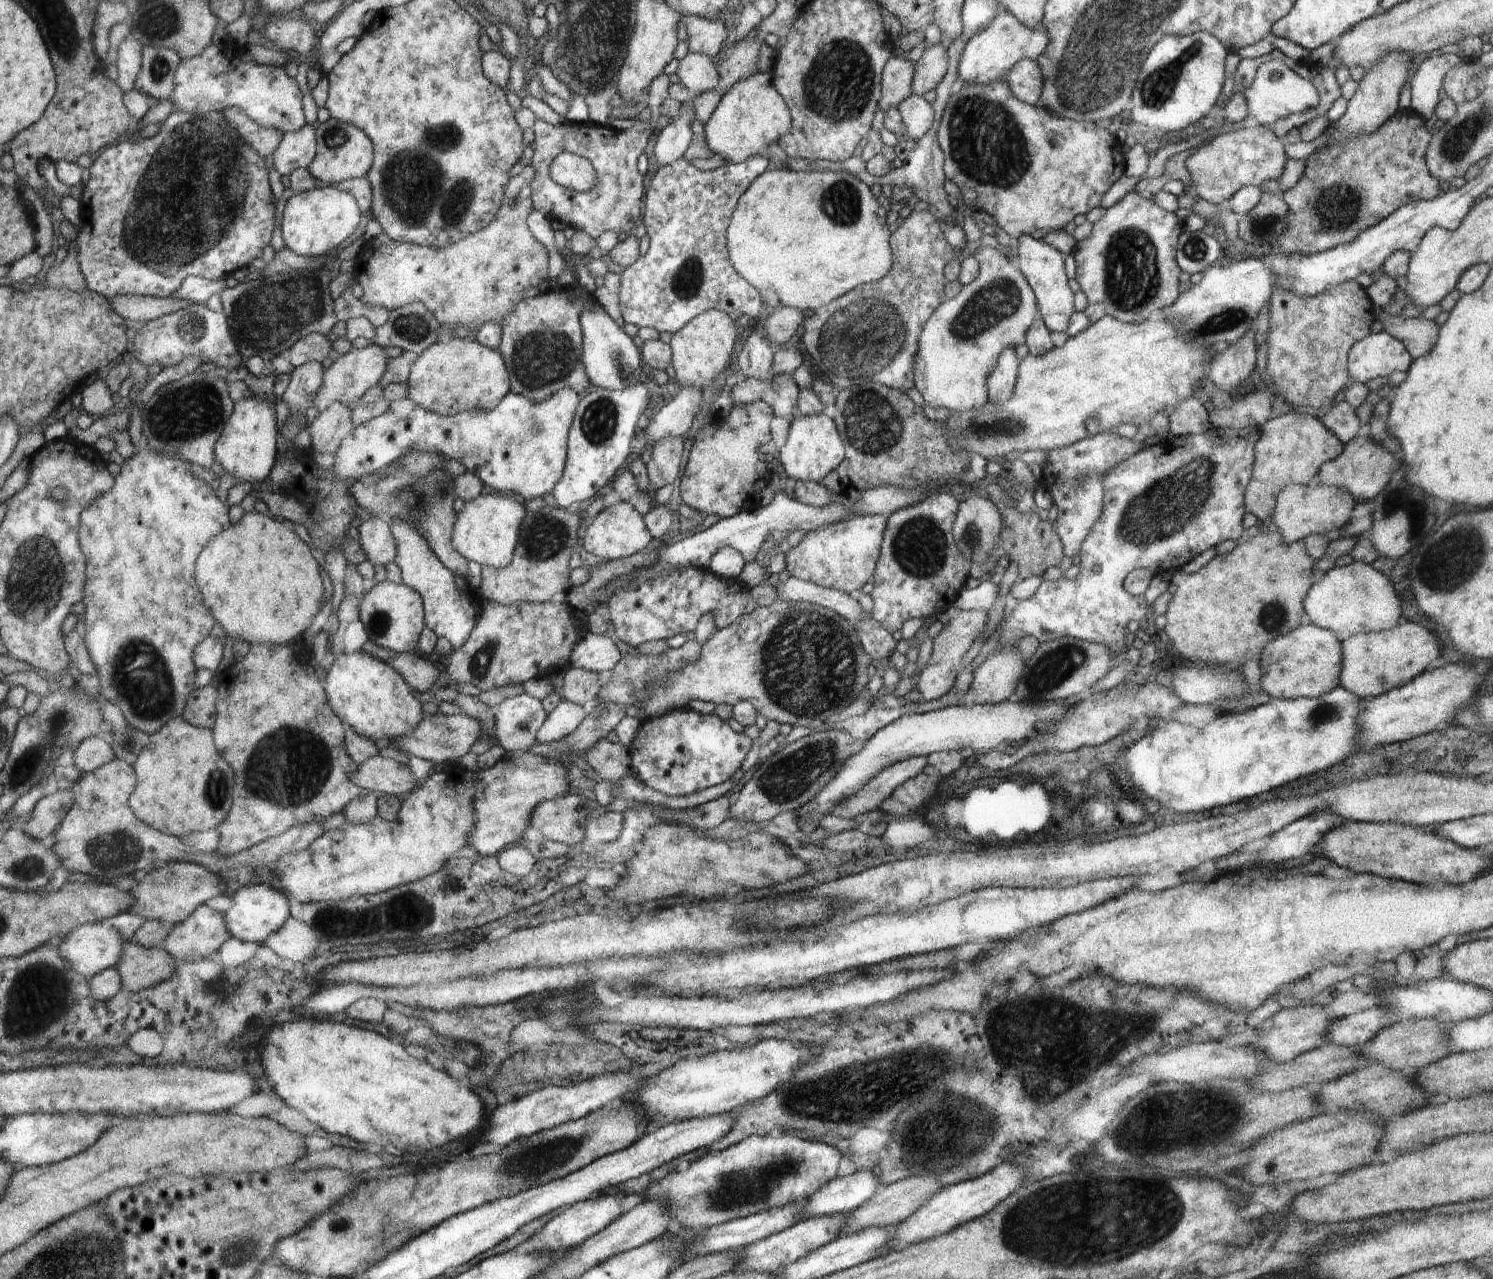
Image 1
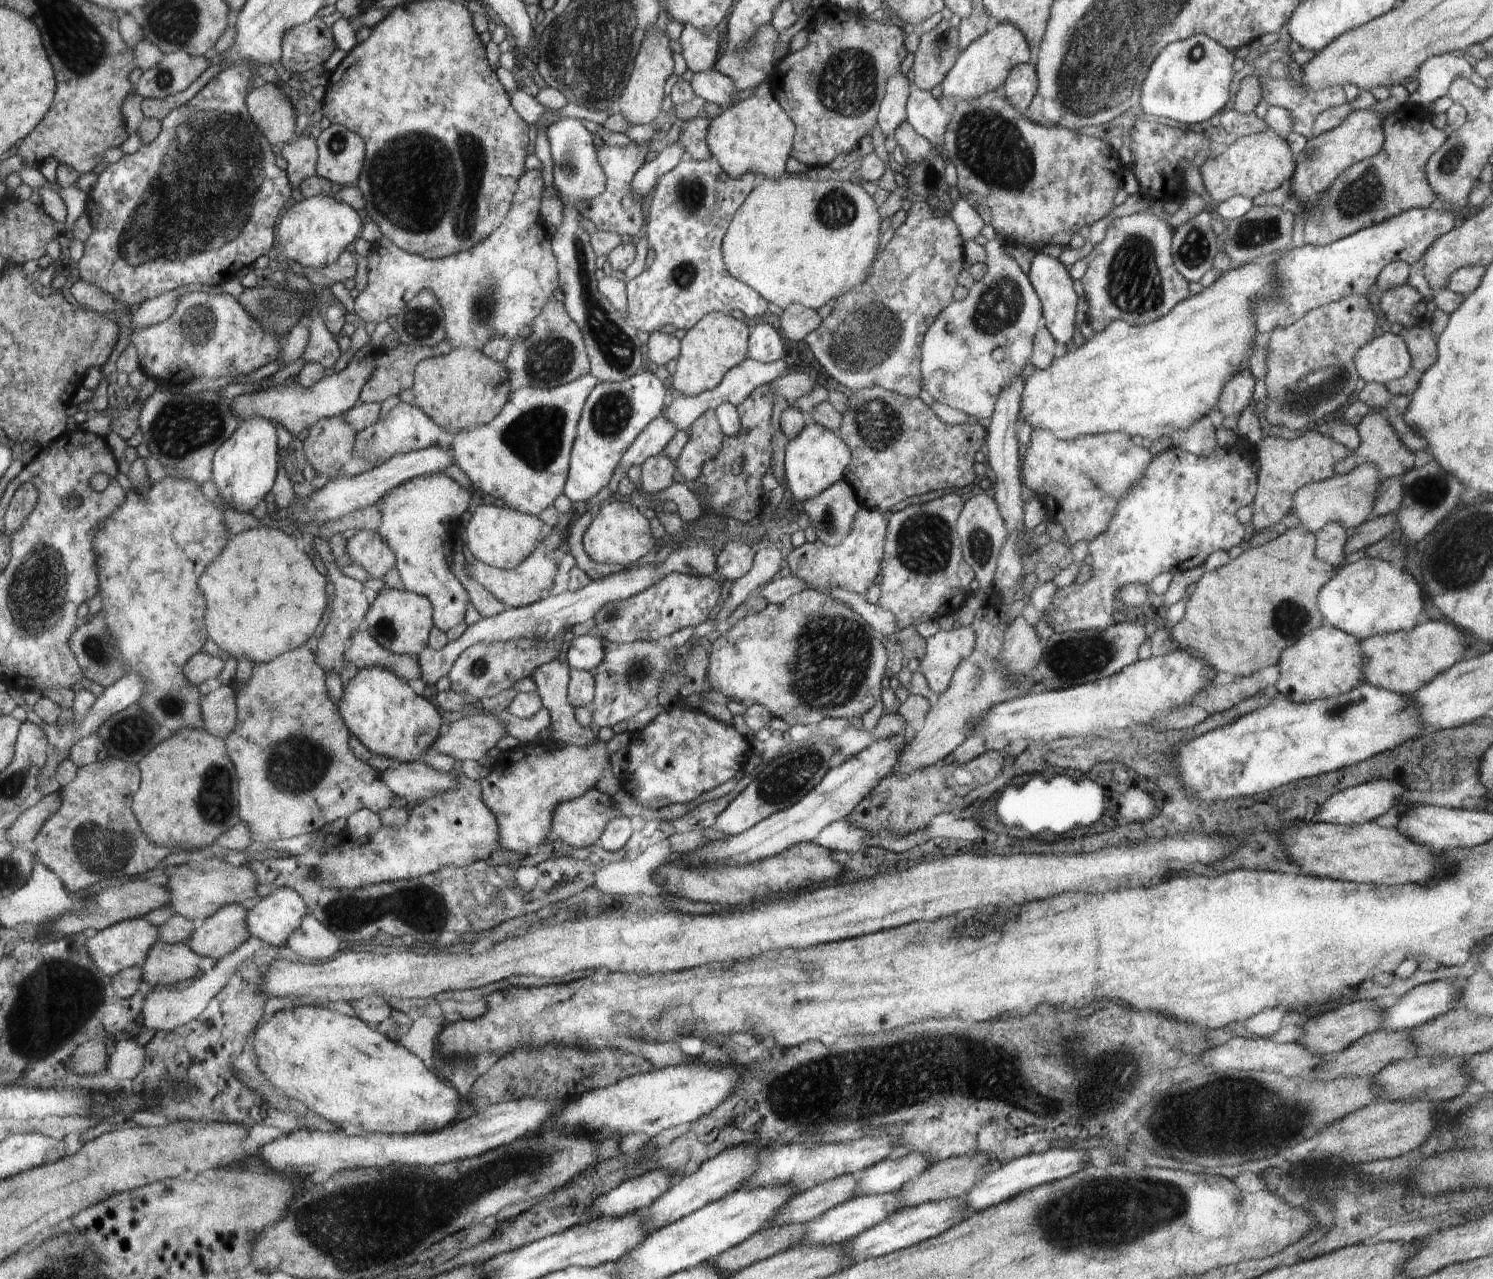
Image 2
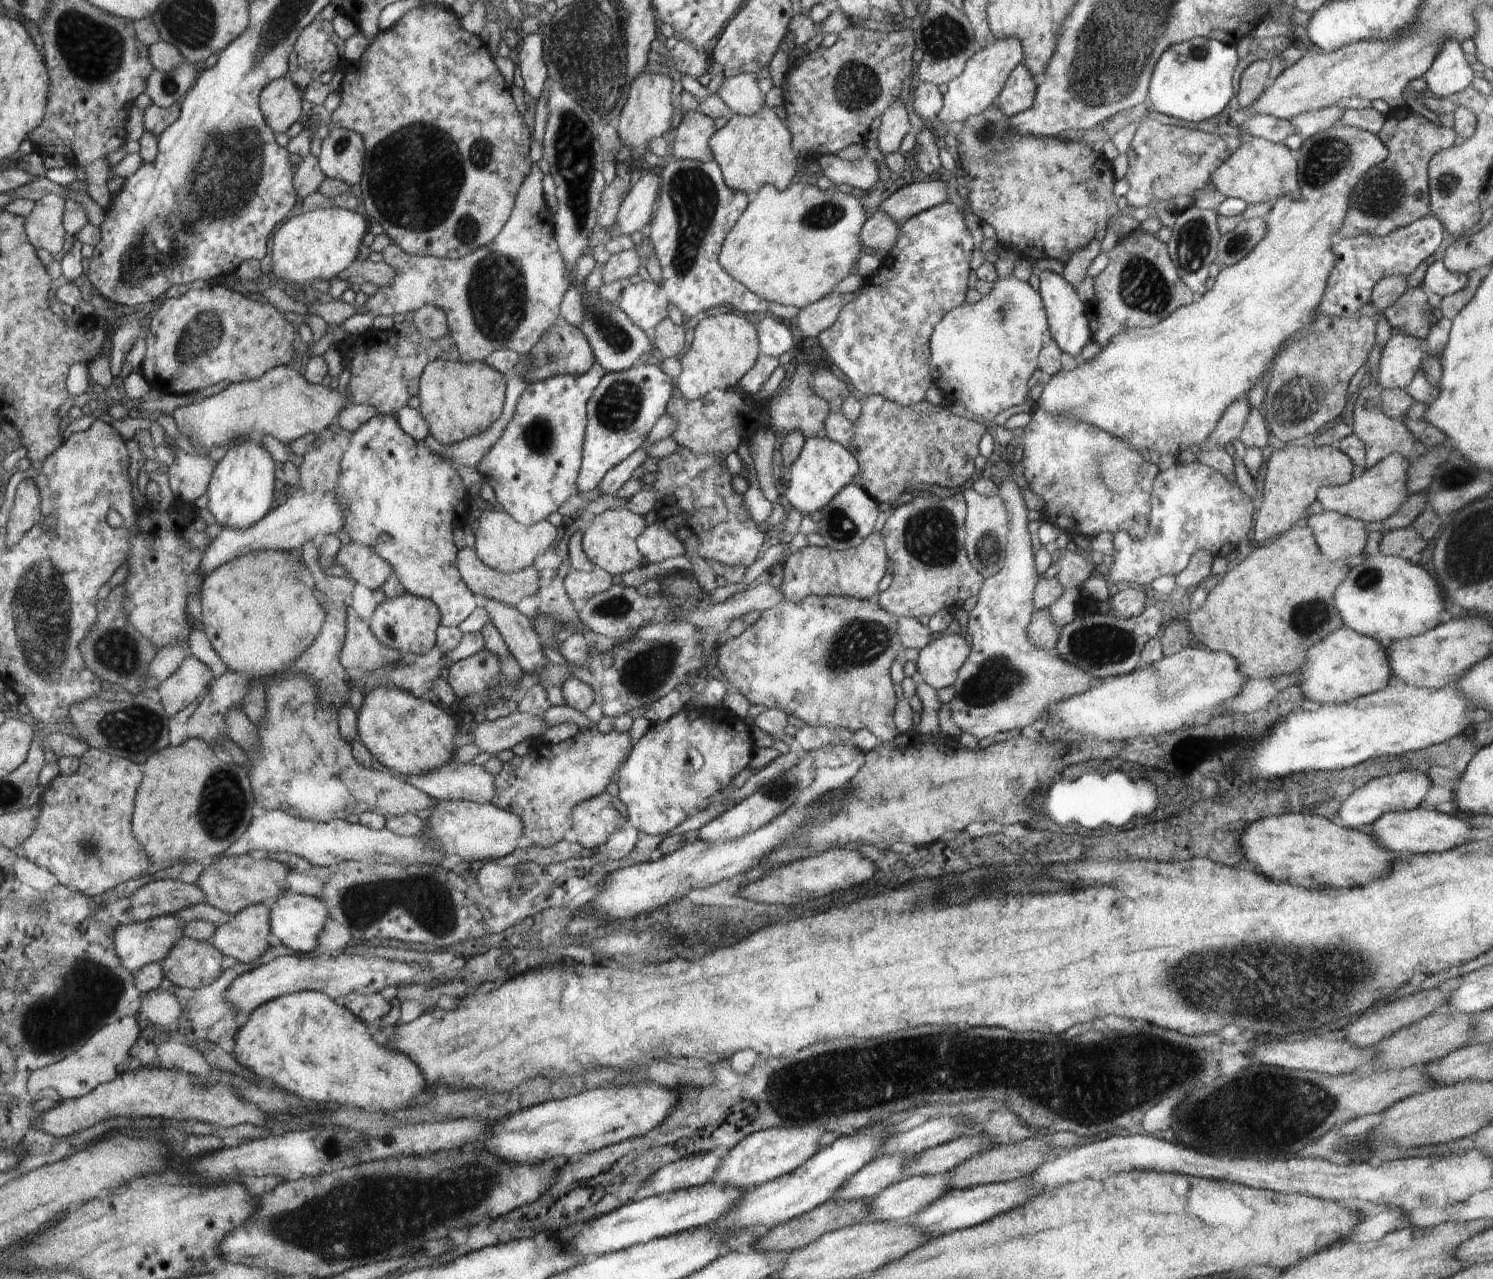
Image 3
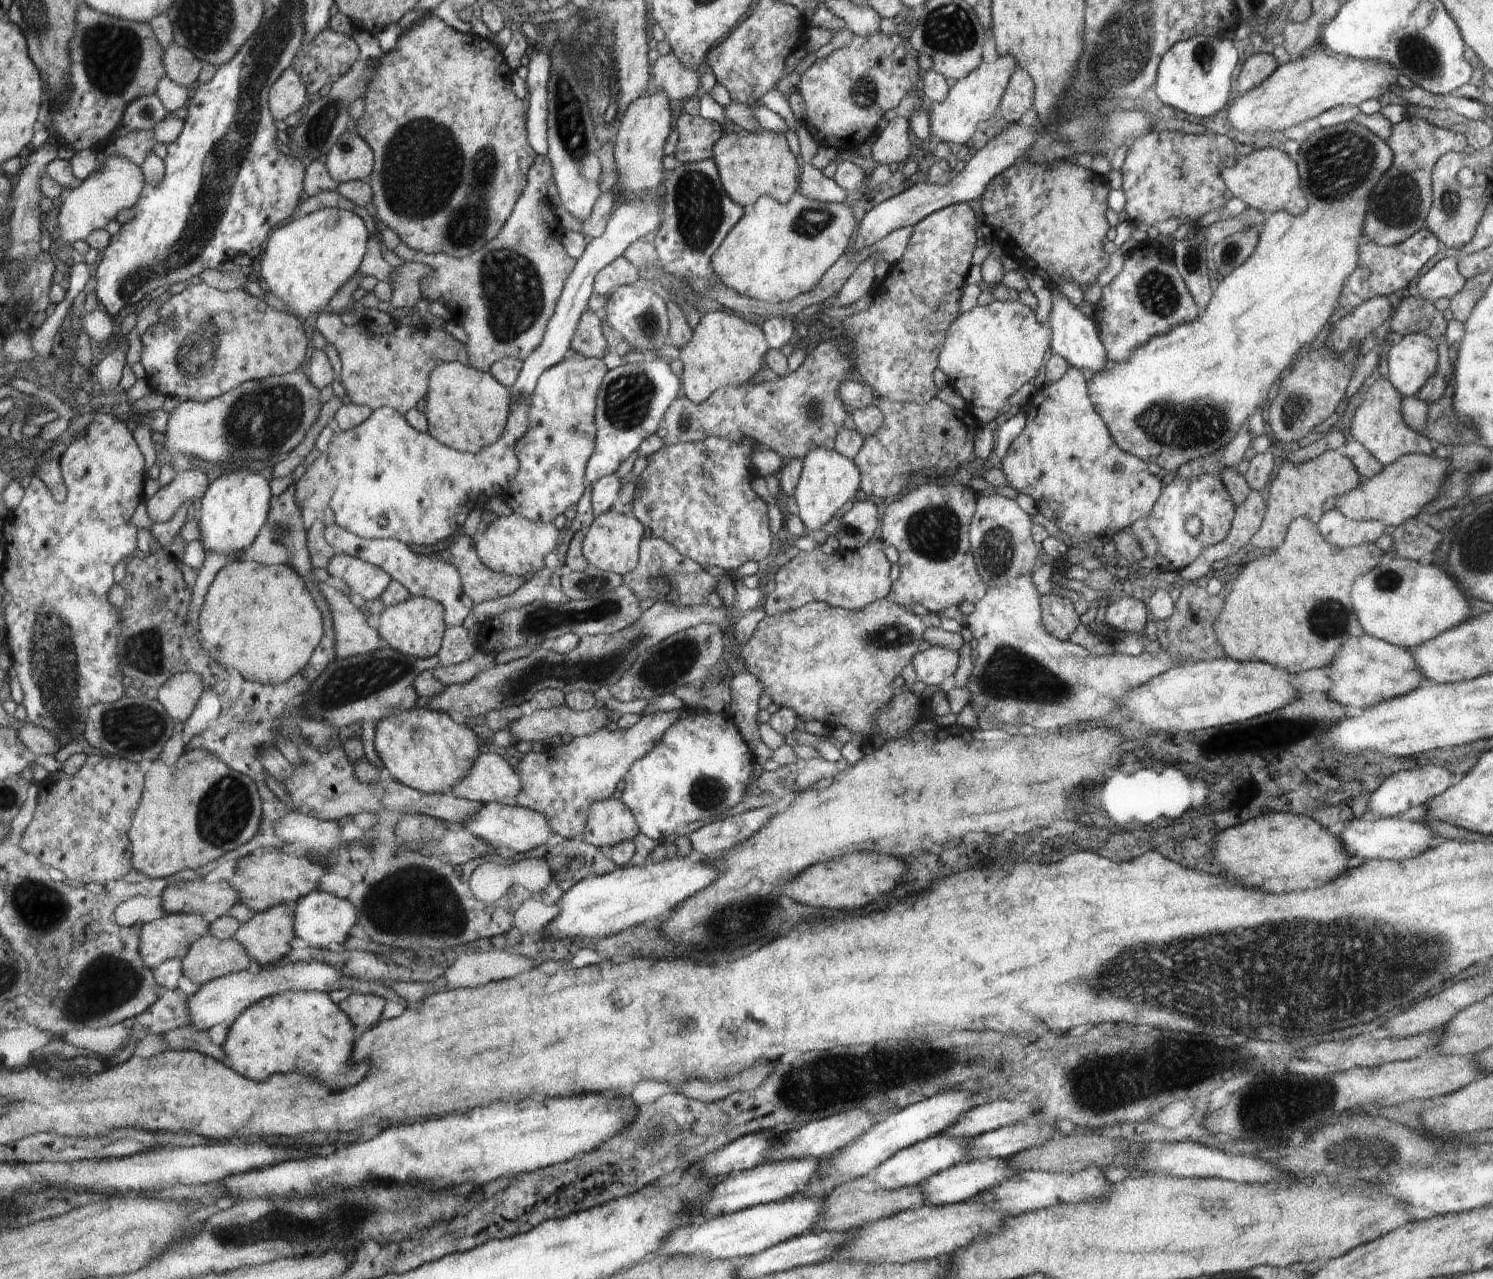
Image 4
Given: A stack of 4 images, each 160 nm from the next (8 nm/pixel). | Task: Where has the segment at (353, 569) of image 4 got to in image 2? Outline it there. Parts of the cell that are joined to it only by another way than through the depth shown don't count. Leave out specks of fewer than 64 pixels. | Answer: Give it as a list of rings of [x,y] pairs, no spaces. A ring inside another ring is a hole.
[[[358,531],[347,540],[346,550],[351,556],[352,564],[366,570],[368,579],[383,578],[395,568],[395,553],[378,531]]]

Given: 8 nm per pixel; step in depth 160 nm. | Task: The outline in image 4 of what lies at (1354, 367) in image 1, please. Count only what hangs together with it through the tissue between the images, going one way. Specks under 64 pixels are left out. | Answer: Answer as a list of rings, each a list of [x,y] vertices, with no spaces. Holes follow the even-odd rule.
[[[1422,333],[1404,335],[1388,352],[1389,378],[1402,397],[1416,396],[1423,384],[1438,372],[1437,340]]]

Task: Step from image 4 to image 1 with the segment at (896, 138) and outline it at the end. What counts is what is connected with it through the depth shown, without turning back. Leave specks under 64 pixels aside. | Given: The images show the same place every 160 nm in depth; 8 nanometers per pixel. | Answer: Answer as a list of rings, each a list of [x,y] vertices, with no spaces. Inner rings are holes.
[[[899,56],[889,60],[883,68],[883,98],[879,105],[884,114],[892,107],[898,108],[913,94],[912,72],[915,72],[915,63],[910,64]]]

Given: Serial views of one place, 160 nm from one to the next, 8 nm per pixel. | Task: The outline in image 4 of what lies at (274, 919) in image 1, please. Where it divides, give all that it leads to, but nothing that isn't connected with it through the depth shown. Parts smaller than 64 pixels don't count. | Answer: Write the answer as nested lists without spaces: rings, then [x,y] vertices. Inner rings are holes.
[[[314,891],[306,895],[300,902],[295,905],[293,910],[295,918],[295,936],[305,940],[313,947],[327,948],[330,942],[344,944],[351,937],[349,933],[357,924],[358,911],[355,906],[348,900],[334,896],[326,891]]]

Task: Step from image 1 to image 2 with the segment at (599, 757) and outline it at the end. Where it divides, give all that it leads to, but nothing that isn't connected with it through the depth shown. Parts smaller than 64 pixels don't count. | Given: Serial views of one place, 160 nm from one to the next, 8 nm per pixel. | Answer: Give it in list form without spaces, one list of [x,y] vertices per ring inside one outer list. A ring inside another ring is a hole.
[[[563,659],[550,661],[540,665],[540,668],[531,672],[531,678],[537,686],[537,693],[541,696],[541,701],[551,714],[550,738],[562,740],[568,745],[580,745],[583,747],[597,738],[596,728],[583,727],[575,717],[575,708],[568,702],[567,686],[569,683],[569,665]]]

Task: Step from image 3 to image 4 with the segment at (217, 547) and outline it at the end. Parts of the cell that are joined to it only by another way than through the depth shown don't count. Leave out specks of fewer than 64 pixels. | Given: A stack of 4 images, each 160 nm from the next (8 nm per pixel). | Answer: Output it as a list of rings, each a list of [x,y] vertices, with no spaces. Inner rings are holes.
[[[206,551],[206,558],[202,563],[200,568],[200,572],[198,574],[198,578],[191,588],[193,592],[192,596],[192,604],[191,614],[189,615],[189,621],[193,627],[198,626],[199,620],[199,610],[201,609],[201,604],[204,602],[204,597],[210,583],[214,580],[216,573],[225,565],[228,564],[230,561],[234,561],[240,556],[234,555],[225,555],[222,553],[211,553],[210,551]]]

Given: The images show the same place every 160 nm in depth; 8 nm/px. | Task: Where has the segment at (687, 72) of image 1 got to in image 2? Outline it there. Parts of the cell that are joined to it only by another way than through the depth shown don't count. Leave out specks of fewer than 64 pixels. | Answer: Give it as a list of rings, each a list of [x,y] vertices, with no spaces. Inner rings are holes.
[[[715,68],[709,73],[694,73],[690,84],[698,97],[702,97],[705,102],[714,102],[722,109],[735,103],[734,96],[739,91],[729,76],[719,73]]]

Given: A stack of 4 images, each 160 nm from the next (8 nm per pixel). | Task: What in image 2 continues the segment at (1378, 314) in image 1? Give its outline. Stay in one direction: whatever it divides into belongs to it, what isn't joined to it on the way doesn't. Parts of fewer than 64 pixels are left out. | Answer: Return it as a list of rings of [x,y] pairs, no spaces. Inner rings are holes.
[[[1426,324],[1412,325],[1403,329],[1402,336],[1407,344],[1414,370],[1424,373],[1436,362],[1437,343],[1434,342],[1431,334]]]

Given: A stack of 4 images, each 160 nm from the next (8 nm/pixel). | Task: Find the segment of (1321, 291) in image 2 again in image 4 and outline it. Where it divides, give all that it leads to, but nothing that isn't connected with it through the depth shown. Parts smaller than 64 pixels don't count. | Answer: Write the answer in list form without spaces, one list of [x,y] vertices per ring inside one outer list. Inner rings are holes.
[[[1426,227],[1418,229],[1404,242],[1385,247],[1375,242],[1363,240],[1359,246],[1359,263],[1356,270],[1344,281],[1339,296],[1339,308],[1360,306],[1374,297],[1388,297],[1406,288],[1420,272],[1420,268],[1438,252],[1439,240]]]

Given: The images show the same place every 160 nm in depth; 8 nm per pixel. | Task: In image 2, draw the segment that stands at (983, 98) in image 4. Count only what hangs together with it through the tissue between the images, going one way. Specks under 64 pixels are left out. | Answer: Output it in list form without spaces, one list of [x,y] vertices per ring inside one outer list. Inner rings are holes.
[[[999,22],[996,28],[984,33],[960,52],[954,66],[940,84],[942,89],[940,100],[957,98],[960,102],[980,99],[1007,82],[1006,78],[1009,78],[1012,68],[1017,64],[1028,63],[1029,54],[1030,45],[1023,32],[1020,32],[1020,29],[1012,23]]]

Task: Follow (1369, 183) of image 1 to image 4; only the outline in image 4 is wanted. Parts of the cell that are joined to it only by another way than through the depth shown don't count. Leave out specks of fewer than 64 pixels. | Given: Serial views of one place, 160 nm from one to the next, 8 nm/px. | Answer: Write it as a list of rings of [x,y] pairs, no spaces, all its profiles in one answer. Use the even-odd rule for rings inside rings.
[[[1404,116],[1402,122],[1393,124],[1391,137],[1386,142],[1393,152],[1392,166],[1382,175],[1380,182],[1377,182],[1372,189],[1372,194],[1368,201],[1363,236],[1365,240],[1389,247],[1404,242],[1418,229],[1426,227],[1425,222],[1433,201],[1431,174],[1436,161],[1447,152],[1464,152],[1464,149],[1469,144],[1465,134],[1457,133],[1450,129],[1438,128],[1427,120],[1413,119],[1410,116]]]

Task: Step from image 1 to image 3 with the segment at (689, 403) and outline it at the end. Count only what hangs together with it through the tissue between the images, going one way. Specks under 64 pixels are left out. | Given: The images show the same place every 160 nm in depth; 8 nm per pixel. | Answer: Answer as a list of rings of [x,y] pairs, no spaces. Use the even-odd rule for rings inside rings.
[[[644,440],[644,444],[638,448],[635,452],[632,452],[631,456],[628,456],[623,463],[616,464],[611,471],[604,476],[604,480],[600,483],[601,495],[615,495],[618,490],[625,484],[631,477],[636,468],[640,467],[642,462],[646,460],[647,450],[650,447],[650,442]]]

